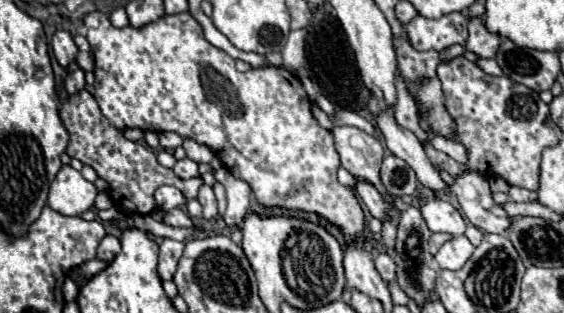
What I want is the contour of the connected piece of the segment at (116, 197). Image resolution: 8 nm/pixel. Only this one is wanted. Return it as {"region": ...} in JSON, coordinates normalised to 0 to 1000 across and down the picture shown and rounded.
{"region":[[[142,288],[131,307],[121,307],[121,319],[106,332],[106,377],[124,428],[124,460],[117,473],[117,492],[124,505],[142,511],[152,530],[163,530],[170,543],[170,556],[191,581],[191,626],[216,684],[223,684],[223,690],[270,684],[277,671],[273,613],[277,613],[277,601],[284,601],[291,588],[312,594],[316,607],[326,613],[326,626],[333,639],[348,633],[358,569],[323,575],[323,569],[309,562],[309,550],[301,537],[291,537],[277,511],[277,492],[262,466],[252,466],[245,454],[220,441],[220,428],[209,409],[202,409],[188,383],[188,371],[181,371],[167,307],[156,288]]]}

